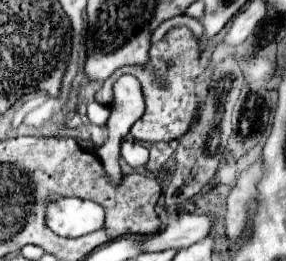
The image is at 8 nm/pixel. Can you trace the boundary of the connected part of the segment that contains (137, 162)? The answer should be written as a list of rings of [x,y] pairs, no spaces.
[[[122,141],[120,155],[130,167],[142,167],[148,161],[148,149],[146,147],[128,147],[128,141]]]

